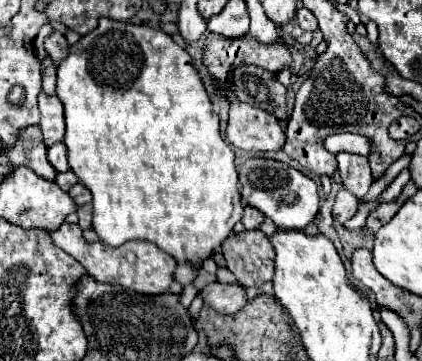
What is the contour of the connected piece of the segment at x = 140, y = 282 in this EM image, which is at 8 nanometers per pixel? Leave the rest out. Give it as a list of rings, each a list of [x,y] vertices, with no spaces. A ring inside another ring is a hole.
[[[63,223],[59,229],[51,231],[51,239],[57,247],[61,247],[65,253],[75,257],[85,267],[87,275],[91,275],[95,281],[121,285],[125,289],[131,289],[131,291],[137,291],[143,295],[165,293],[169,289],[169,285],[173,283],[175,265],[173,265],[171,257],[151,241],[141,241],[141,239],[127,241],[125,245],[121,245],[121,249],[109,249],[107,245],[101,245],[101,241],[95,241],[95,243],[85,241],[81,227],[71,225],[71,223]]]

